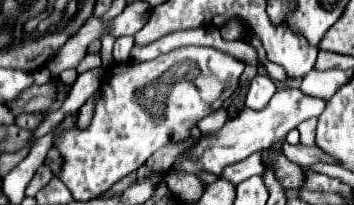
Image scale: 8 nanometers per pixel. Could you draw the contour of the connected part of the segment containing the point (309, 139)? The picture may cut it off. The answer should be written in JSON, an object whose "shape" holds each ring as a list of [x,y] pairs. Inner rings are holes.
{"shape":[[[312,117],[298,125],[297,129],[300,133],[300,143],[307,146],[315,146],[315,131],[317,126],[317,117]]]}

